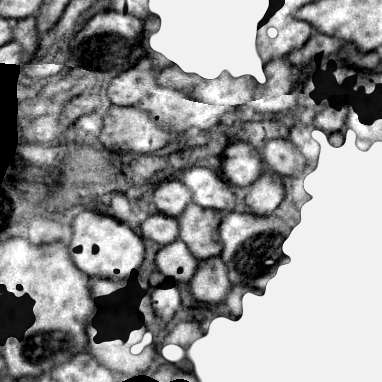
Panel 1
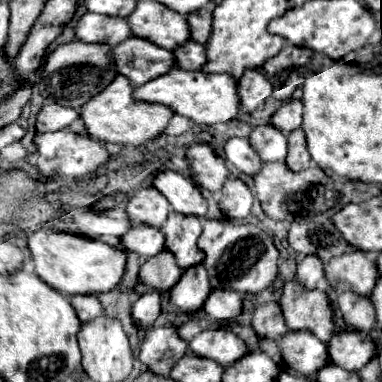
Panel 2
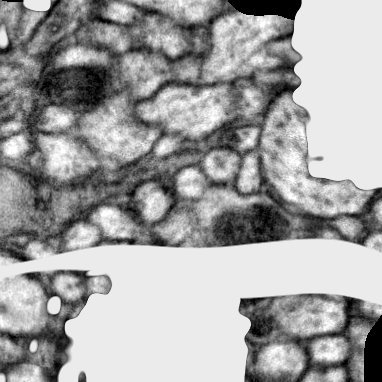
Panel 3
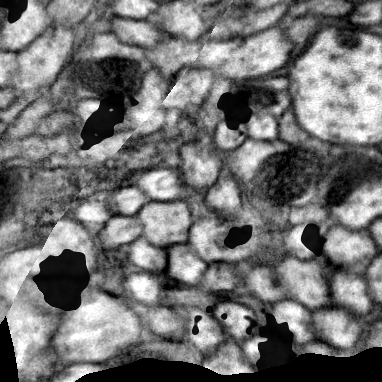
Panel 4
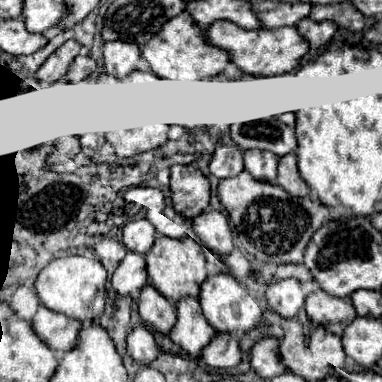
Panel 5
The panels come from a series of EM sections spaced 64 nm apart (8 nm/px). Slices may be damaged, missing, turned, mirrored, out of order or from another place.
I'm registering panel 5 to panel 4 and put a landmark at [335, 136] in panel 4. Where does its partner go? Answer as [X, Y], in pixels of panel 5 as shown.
[335, 198]

